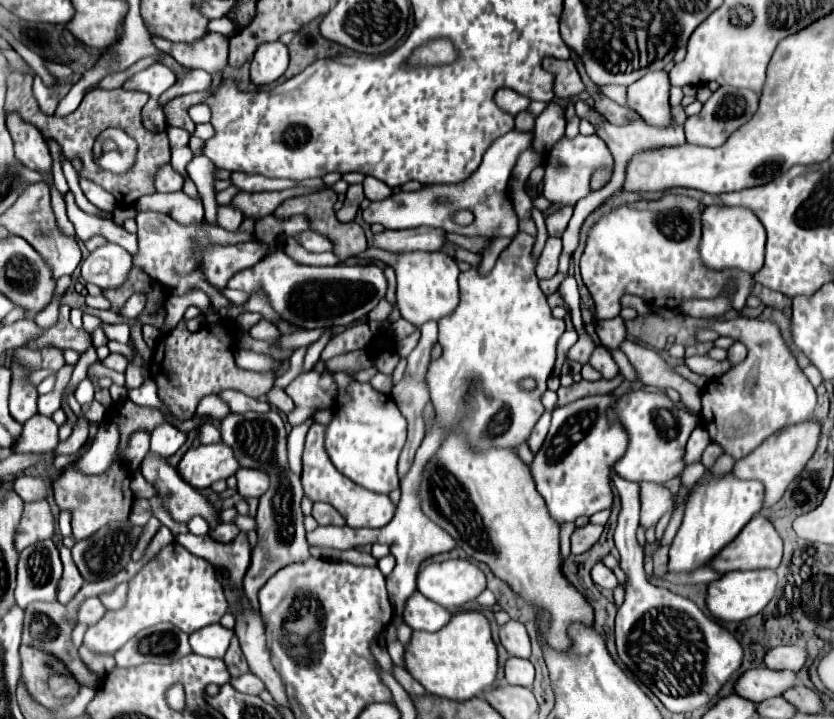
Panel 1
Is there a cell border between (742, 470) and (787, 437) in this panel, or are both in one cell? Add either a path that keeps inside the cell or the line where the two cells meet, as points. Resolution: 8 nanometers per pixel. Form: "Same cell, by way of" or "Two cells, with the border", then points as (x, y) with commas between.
Same cell, by way of (763, 454)

